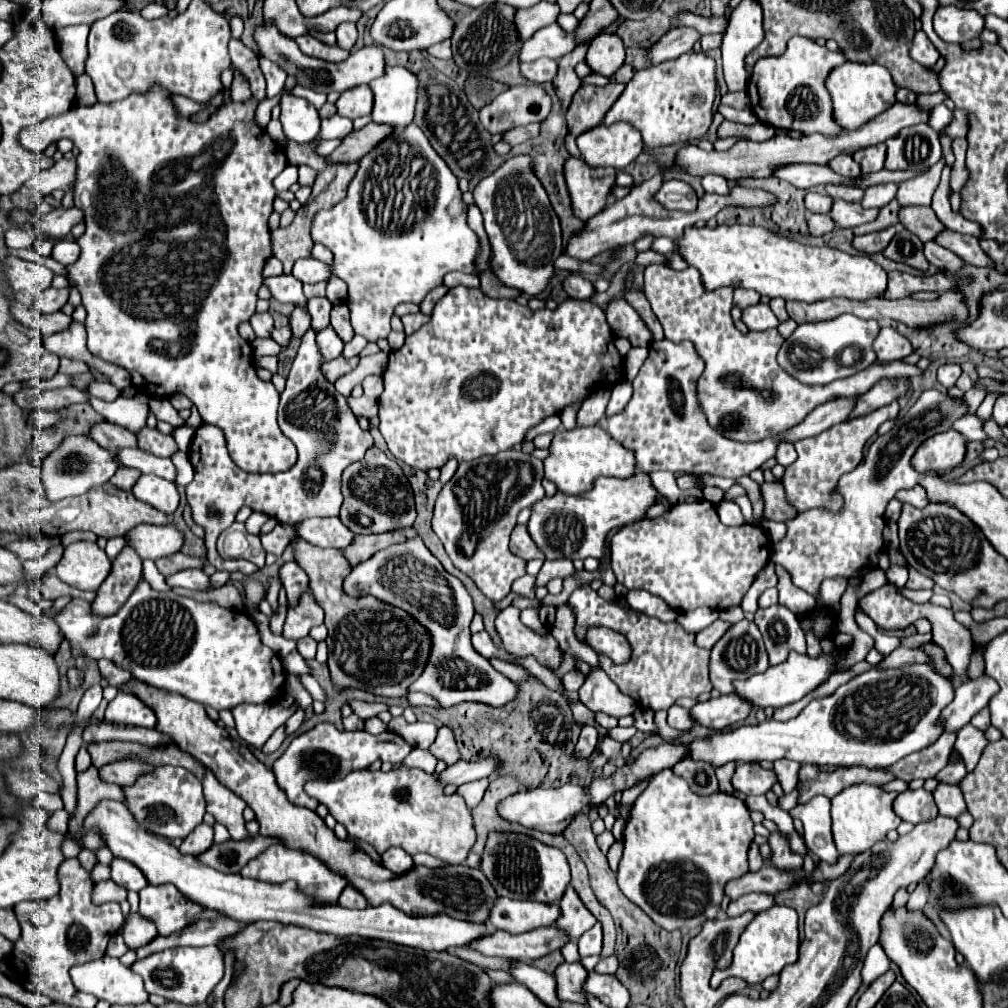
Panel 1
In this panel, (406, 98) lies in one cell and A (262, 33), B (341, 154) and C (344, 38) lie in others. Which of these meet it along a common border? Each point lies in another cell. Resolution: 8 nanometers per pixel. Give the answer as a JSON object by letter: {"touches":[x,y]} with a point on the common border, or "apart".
{"A":{"touches":[380,74]},"B":{"touches":[384,124]},"C":"apart"}

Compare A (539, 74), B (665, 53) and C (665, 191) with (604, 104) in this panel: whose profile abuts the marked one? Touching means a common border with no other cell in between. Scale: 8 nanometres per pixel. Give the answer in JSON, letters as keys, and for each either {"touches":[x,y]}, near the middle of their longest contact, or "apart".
{"A":"apart","B":"apart","C":"apart"}

